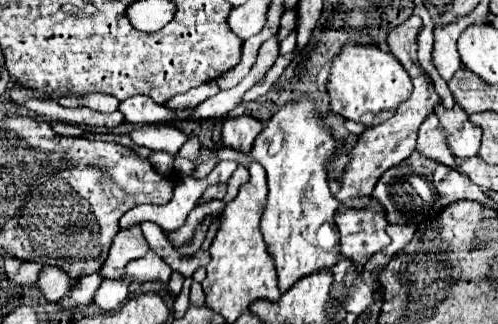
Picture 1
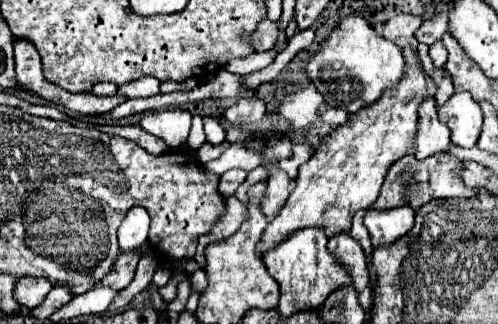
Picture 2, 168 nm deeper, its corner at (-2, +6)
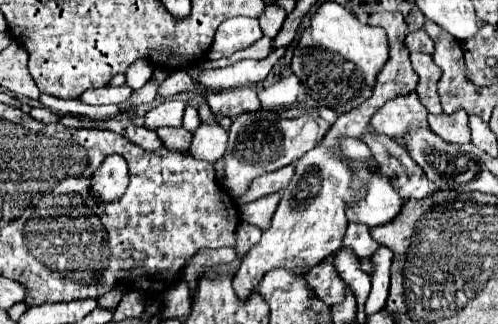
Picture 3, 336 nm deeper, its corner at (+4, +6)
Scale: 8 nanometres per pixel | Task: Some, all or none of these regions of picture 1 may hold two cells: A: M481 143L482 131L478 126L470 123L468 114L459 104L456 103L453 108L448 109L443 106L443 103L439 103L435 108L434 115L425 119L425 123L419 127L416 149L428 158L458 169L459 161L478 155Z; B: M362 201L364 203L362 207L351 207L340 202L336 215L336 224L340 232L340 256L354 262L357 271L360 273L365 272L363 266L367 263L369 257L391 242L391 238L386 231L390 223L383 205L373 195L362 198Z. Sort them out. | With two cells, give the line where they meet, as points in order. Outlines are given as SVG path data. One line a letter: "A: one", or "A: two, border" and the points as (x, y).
A: two, border (434, 115), (437, 116), (438, 122), (445, 133), (446, 143), (450, 151), (459, 160)
B: one

